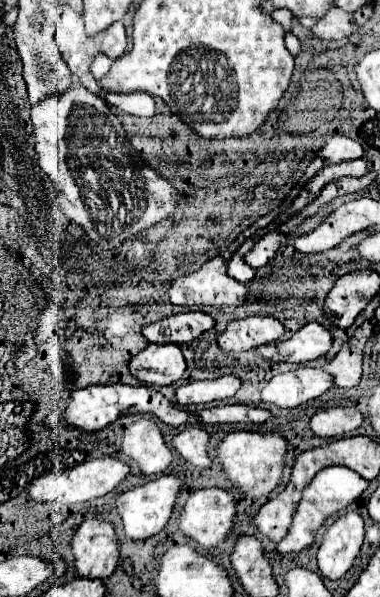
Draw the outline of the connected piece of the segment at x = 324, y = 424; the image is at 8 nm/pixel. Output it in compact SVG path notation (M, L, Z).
M333 407L333 409L323 409L311 419L311 429L317 437L345 437L353 433L357 427L361 427L363 415L357 409L349 407Z

